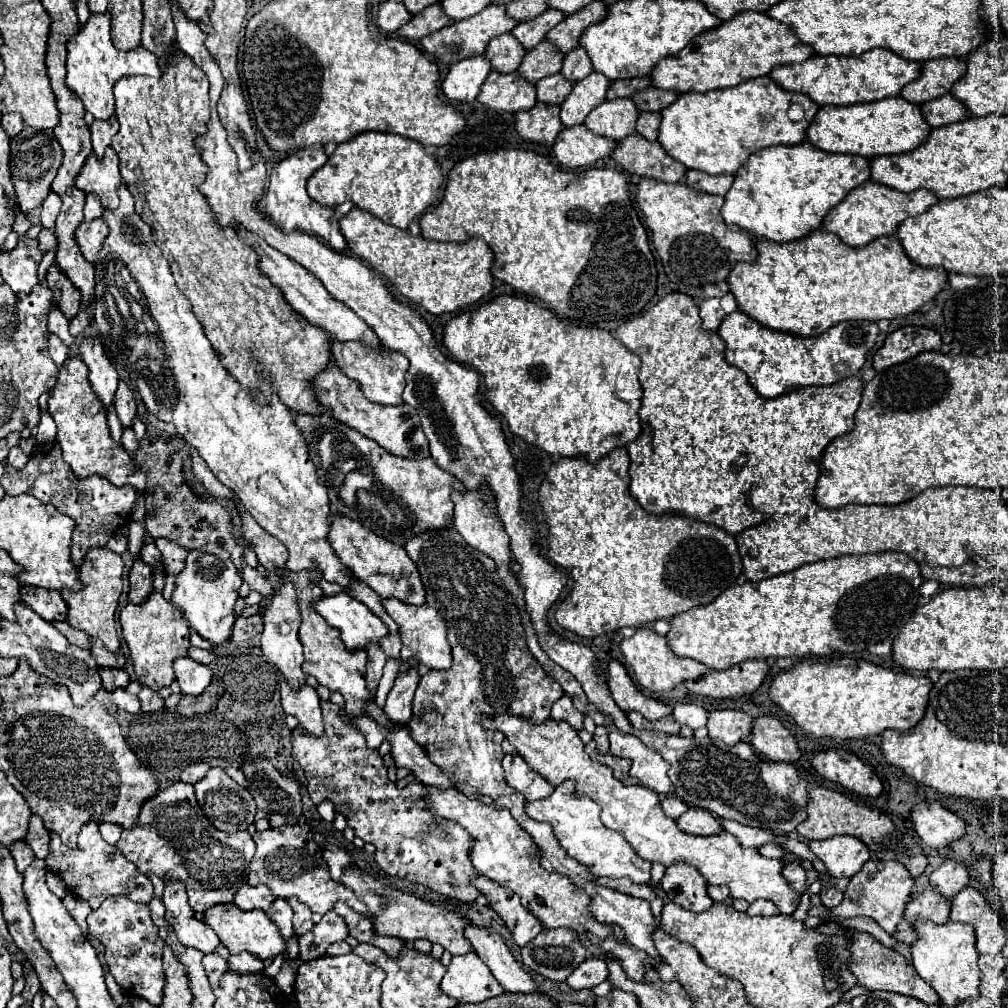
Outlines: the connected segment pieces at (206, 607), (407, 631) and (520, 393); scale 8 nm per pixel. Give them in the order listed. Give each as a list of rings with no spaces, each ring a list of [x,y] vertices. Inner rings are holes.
[[[191,549],[187,555],[185,569],[177,575],[177,589],[171,601],[181,609],[183,617],[189,621],[189,627],[197,631],[203,639],[223,645],[231,639],[235,623],[235,601],[239,597],[239,587],[243,585],[241,573],[233,565],[229,553],[221,549],[221,559],[209,555],[203,549]]]
[[[385,599],[383,607],[399,623],[401,639],[403,639],[403,649],[401,649],[403,661],[407,661],[409,655],[421,655],[421,663],[431,669],[449,669],[453,665],[453,655],[451,655],[451,645],[447,641],[445,621],[433,607],[427,607],[427,605],[413,607],[413,605],[405,605],[397,599]]]
[[[497,295],[483,303],[483,307],[453,317],[445,325],[443,343],[461,365],[475,369],[483,377],[485,397],[505,417],[509,429],[551,455],[597,461],[615,447],[625,447],[635,441],[641,433],[641,359],[611,331],[582,327],[571,319],[561,319],[553,311],[523,297]]]

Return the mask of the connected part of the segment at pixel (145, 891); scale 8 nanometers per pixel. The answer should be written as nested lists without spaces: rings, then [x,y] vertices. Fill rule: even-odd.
[[[89,821],[81,829],[81,847],[79,849],[69,849],[67,845],[61,843],[59,835],[51,835],[51,853],[45,859],[47,867],[59,875],[67,889],[87,901],[91,909],[99,909],[99,905],[109,897],[109,895],[125,895],[131,901],[137,903],[149,903],[153,899],[153,883],[149,881],[147,875],[139,873],[133,863],[129,863],[121,851],[109,843],[103,841],[99,833],[99,825]]]

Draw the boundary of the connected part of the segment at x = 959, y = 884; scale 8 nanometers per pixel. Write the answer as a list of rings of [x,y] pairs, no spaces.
[[[947,859],[931,873],[931,885],[945,897],[955,897],[969,883],[969,871],[963,863]]]

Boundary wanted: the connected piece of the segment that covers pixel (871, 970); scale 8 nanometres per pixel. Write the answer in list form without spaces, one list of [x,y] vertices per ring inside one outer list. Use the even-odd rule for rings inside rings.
[[[855,933],[851,937],[851,951],[853,951],[853,973],[857,975],[859,985],[867,987],[867,989],[881,989],[881,991],[891,991],[891,993],[899,993],[899,995],[909,995],[913,999],[923,1001],[925,1005],[939,1005],[939,995],[933,991],[933,987],[929,983],[925,983],[917,971],[913,969],[913,965],[897,951],[881,945],[877,939],[873,939],[867,933]]]

